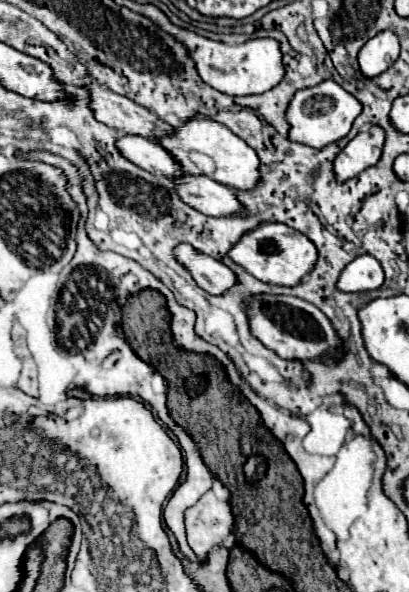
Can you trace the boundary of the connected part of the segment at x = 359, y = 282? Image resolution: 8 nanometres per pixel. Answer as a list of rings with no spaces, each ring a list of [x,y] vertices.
[[[360,255],[346,265],[336,287],[346,293],[358,293],[378,289],[382,287],[382,283],[384,283],[384,269],[380,261],[374,259],[372,255]]]

